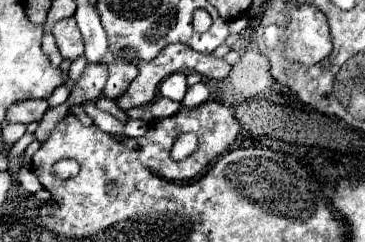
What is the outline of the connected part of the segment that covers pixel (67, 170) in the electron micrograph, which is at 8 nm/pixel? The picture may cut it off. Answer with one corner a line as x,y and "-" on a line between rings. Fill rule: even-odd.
66,159
66,161
58,161
54,167
52,167
52,173
58,177
58,179
70,179
78,173
78,163
72,161
72,159

